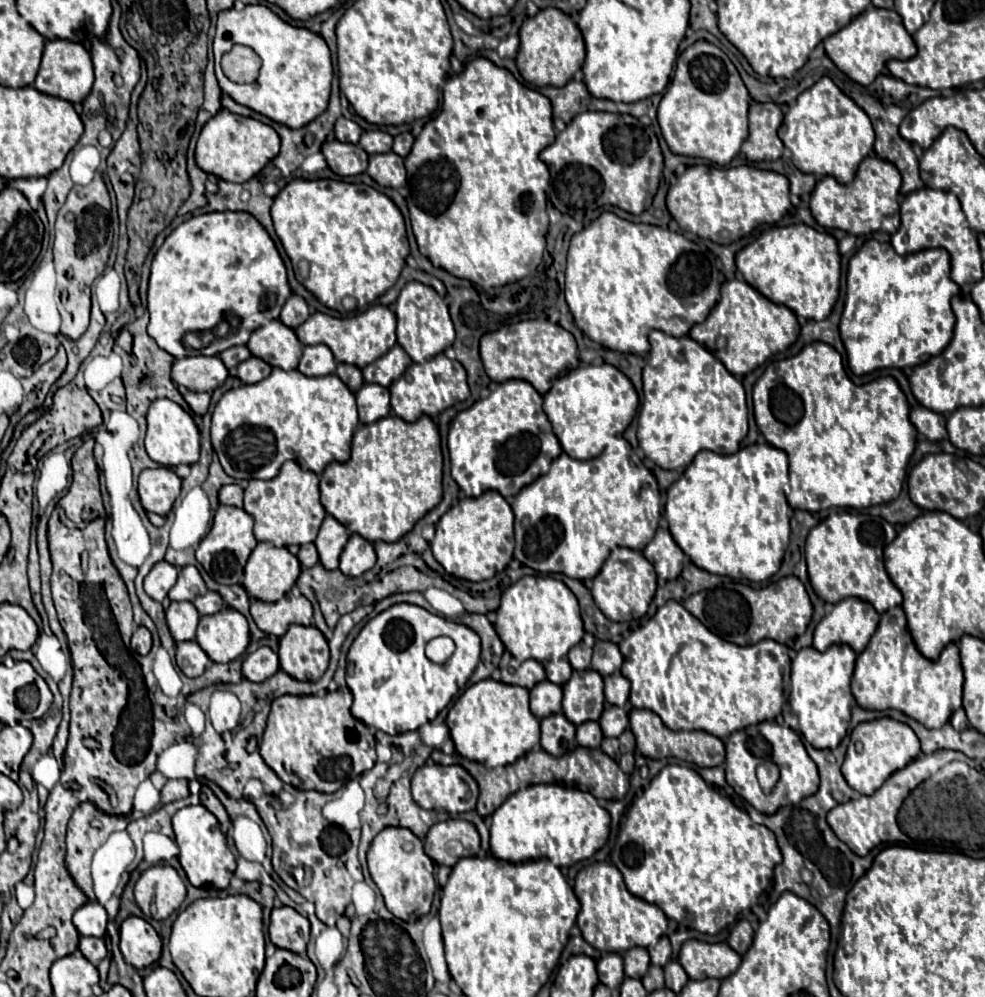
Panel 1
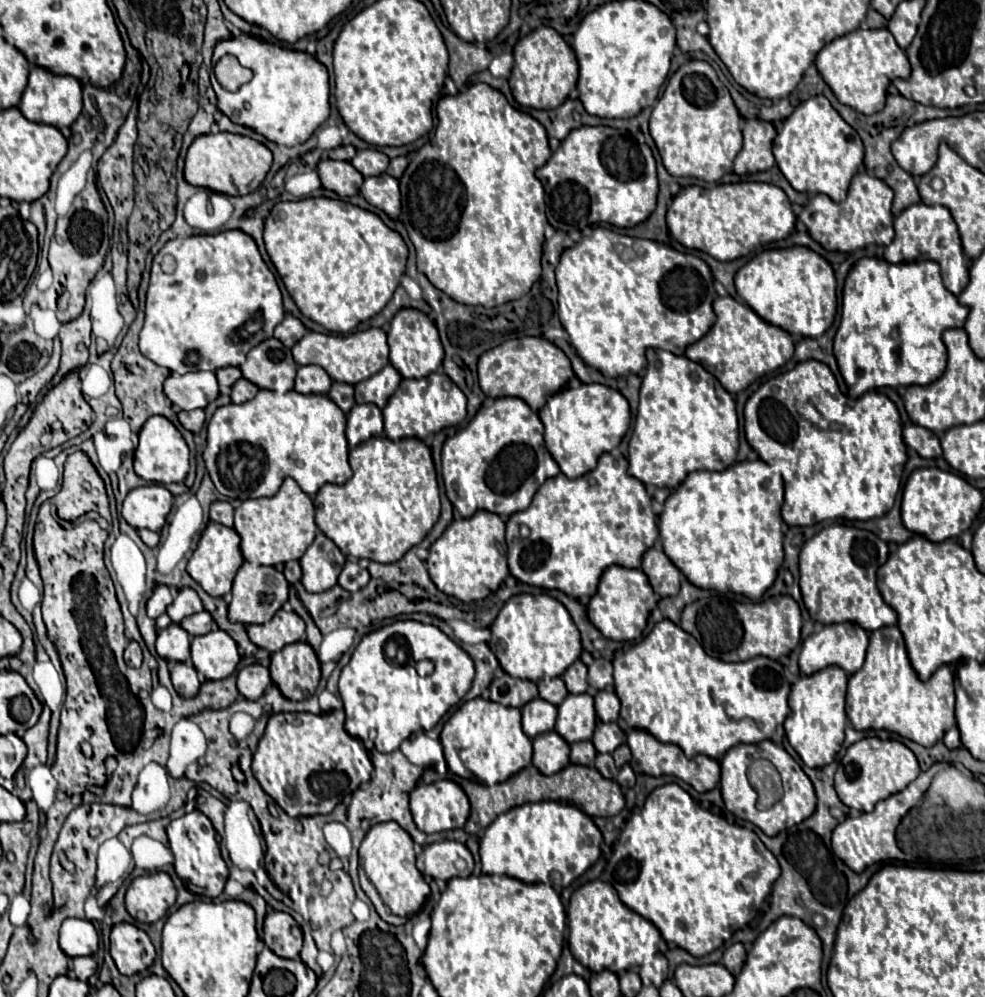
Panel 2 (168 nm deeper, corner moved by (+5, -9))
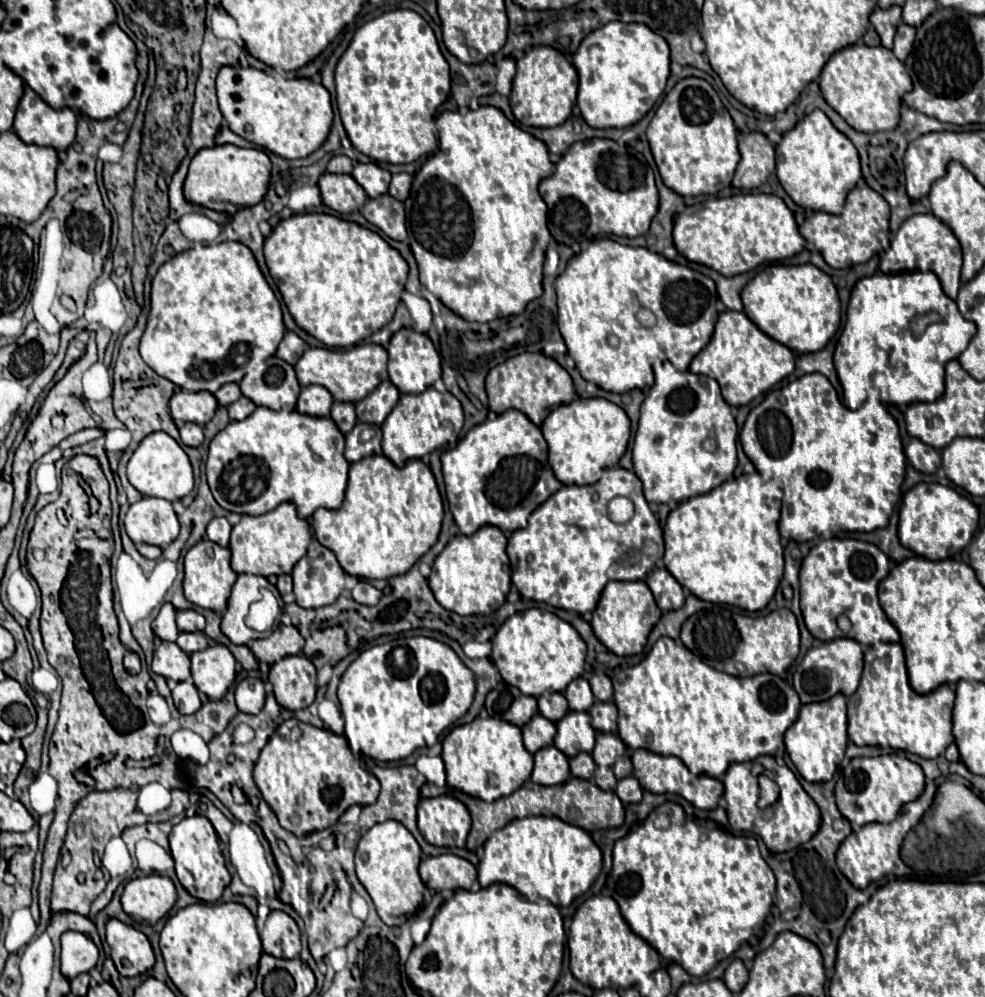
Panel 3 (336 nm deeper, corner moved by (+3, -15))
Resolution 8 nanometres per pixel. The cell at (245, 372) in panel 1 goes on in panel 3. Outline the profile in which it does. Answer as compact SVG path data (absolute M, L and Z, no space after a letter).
M241 396L237 402L233 402L233 404L229 406L229 418L231 418L231 420L243 420L243 418L247 418L255 408L257 408L257 406L255 406L253 400Z

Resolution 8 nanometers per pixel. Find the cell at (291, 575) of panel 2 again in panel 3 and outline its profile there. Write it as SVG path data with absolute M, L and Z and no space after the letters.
M281 574L279 580L277 580L277 590L281 592L285 604L293 602L295 600L295 594L293 594L293 578L289 574Z

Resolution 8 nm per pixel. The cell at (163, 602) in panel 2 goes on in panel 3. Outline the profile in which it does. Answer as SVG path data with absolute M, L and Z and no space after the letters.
M165 602L157 614L157 618L153 620L153 632L167 642L175 642L175 636L179 634L177 626L175 626L175 608L173 604Z

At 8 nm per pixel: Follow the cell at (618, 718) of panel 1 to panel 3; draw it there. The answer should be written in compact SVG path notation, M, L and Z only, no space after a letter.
M599 732L599 740L595 742L595 748L591 752L597 766L613 766L617 756L623 756L627 752L627 746L623 740L613 732Z

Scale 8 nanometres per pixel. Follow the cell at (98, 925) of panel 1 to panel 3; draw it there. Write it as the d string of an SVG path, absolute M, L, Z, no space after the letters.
M63 932L61 936L61 972L67 978L75 978L89 972L99 960L99 950L87 934Z

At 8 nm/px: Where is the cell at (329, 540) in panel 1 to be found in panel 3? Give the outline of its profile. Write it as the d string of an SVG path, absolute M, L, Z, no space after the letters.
M313 540L307 554L295 564L291 576L297 604L303 608L321 608L341 596L347 574L339 566L337 556Z

